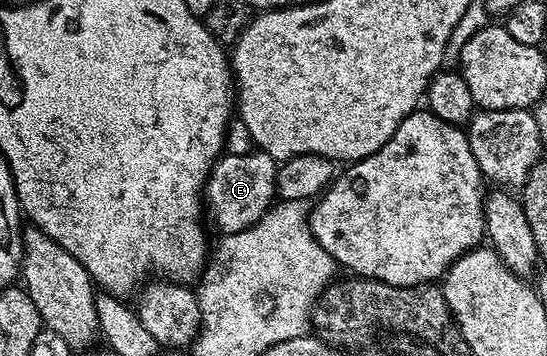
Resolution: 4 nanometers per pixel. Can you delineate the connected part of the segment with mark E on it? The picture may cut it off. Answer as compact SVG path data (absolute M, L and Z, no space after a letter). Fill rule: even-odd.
M260 152L243 156L225 154L217 159L205 180L203 206L222 235L254 226L270 210L277 198L278 169L279 163L270 154Z

